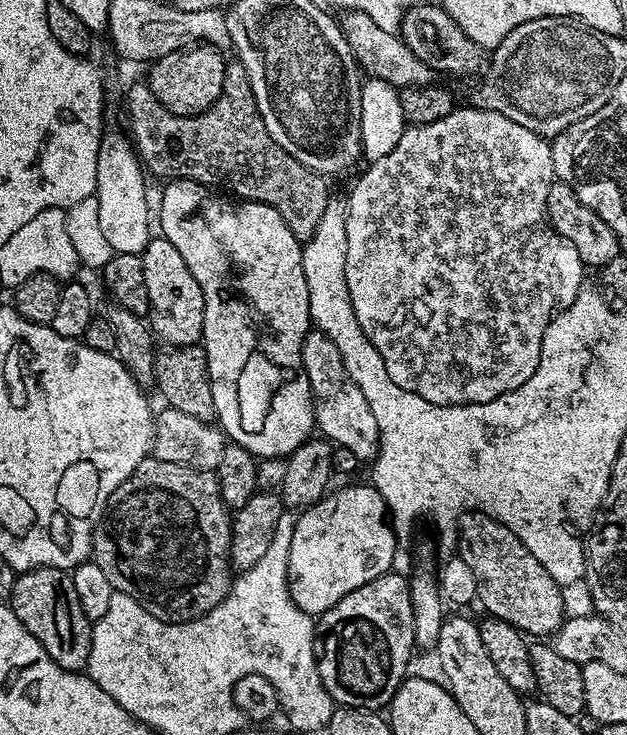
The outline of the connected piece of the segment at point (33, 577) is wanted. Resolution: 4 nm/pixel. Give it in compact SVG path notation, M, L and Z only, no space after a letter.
M38 568L17 575L10 603L18 622L42 642L46 654L68 672L83 673L88 666L93 621L86 618L71 575L63 568Z

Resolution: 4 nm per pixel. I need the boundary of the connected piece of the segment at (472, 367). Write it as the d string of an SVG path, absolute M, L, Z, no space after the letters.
M457 106L453 112L446 114L446 118L438 118L438 122L405 127L402 138L398 138L398 146L394 146L394 150L390 150L390 154L386 154L386 158L371 161L367 165L368 169L357 178L352 193L347 193L346 196L348 202L346 210L346 284L350 290L354 316L358 318L358 326L362 326L362 334L366 334L366 338L370 338L374 350L378 350L378 354L382 354L386 374L390 374L392 381L402 390L410 390L414 394L426 398L426 402L431 404L481 404L482 402L490 402L507 392L518 390L527 382L530 374L534 374L534 370L538 370L538 362L542 354L542 338L546 334L546 326L550 326L550 322L560 309L568 308L570 302L574 302L578 290L585 283L586 266L582 262L582 258L578 258L578 250L574 250L574 246L570 246L570 242L566 242L566 238L562 238L562 234L555 232L552 224L548 221L546 194L550 194L550 186L554 183L556 175L551 143L545 137L526 130L526 126L518 126L518 122L510 122L510 118L506 118L502 114L491 112L485 108L467 107Z

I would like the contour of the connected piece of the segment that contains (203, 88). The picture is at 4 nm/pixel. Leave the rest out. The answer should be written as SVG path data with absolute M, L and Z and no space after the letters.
M193 46L182 52L166 54L162 58L151 61L152 68L146 76L146 82L175 116L201 116L214 102L218 102L225 95L224 88L224 56L219 47L216 46Z

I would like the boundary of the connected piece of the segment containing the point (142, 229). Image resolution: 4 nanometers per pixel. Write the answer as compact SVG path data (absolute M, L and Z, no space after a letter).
M107 133L98 156L95 196L102 235L115 253L141 255L152 237L150 202L143 165L131 141L124 135Z

